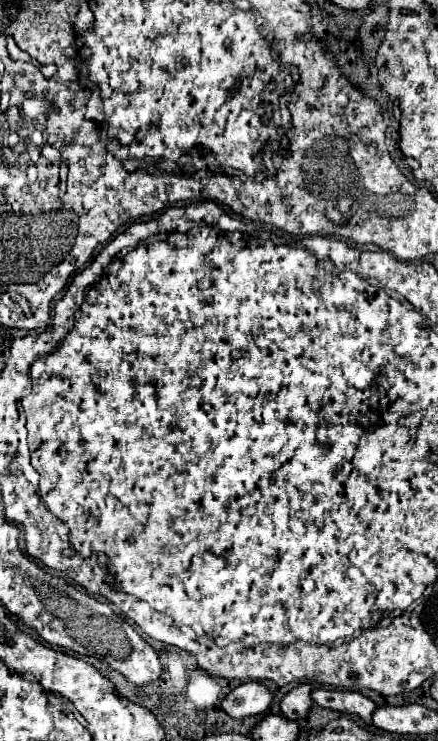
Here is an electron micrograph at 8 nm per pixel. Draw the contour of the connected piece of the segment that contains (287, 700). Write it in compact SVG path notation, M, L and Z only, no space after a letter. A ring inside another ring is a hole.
M303 683L303 685L295 687L281 701L281 711L291 721L307 717L311 707L313 707L313 699L311 699L311 685L309 683Z

